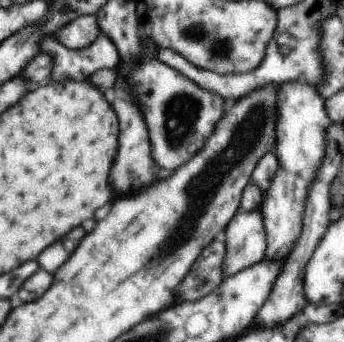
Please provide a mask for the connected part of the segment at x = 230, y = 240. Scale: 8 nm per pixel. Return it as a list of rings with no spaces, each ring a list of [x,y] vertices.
[[[241,211],[237,213],[225,229],[225,257],[223,275],[231,277],[241,269],[255,265],[266,255],[265,227],[261,213]]]

